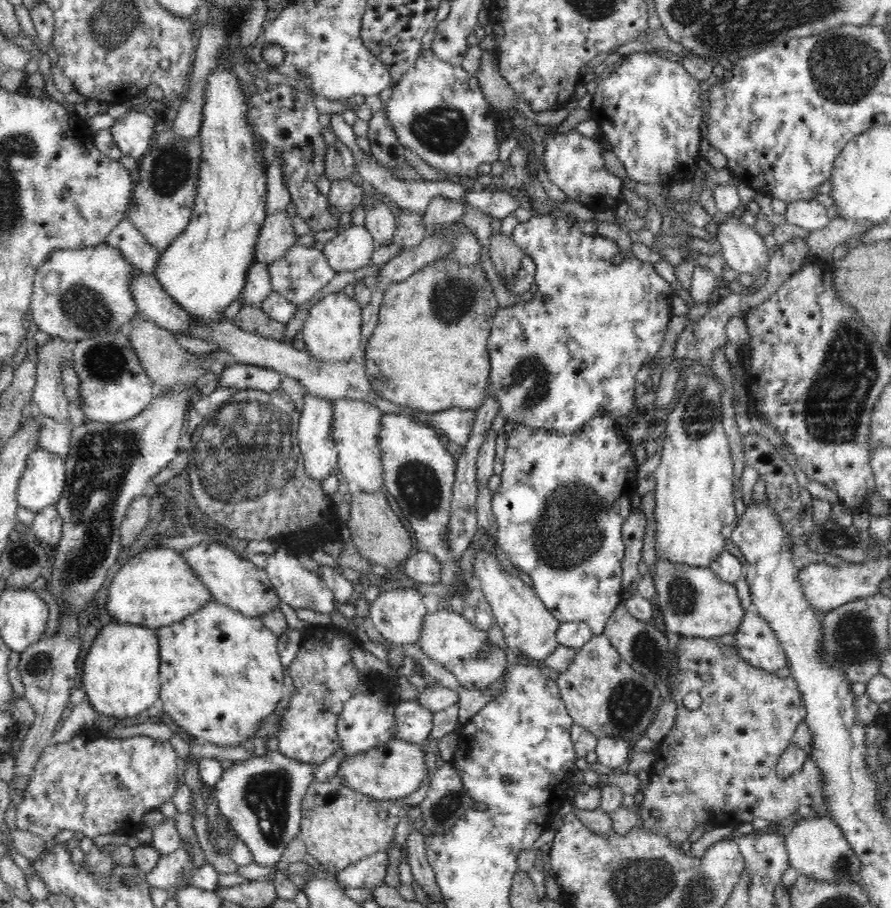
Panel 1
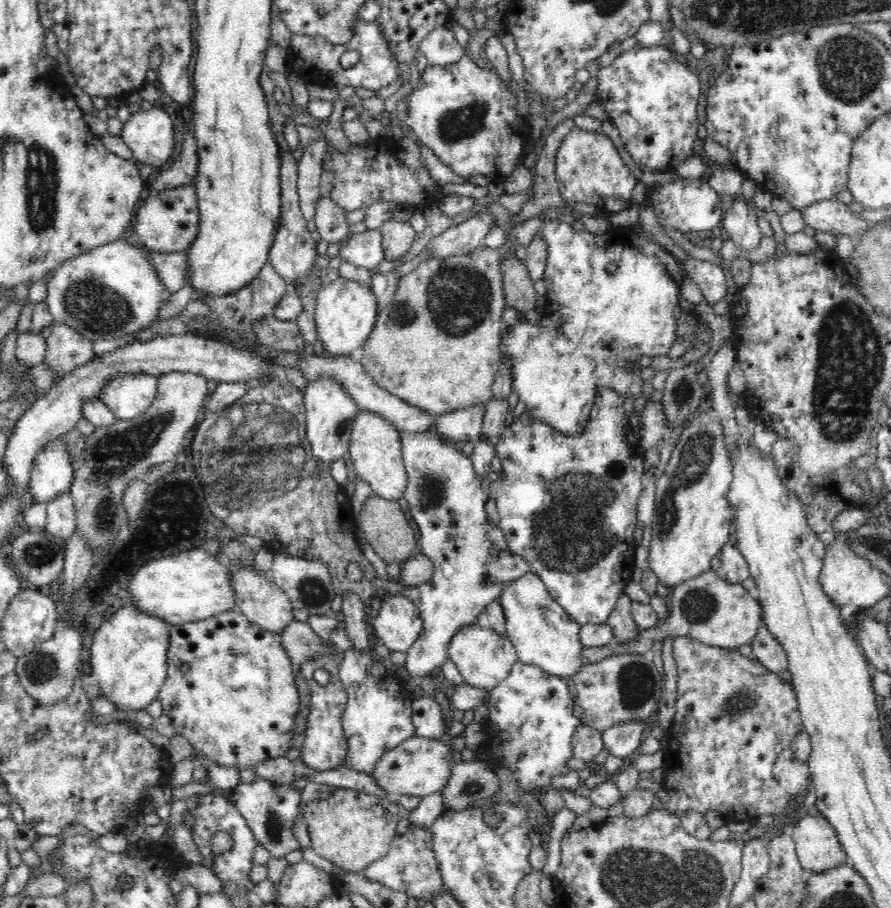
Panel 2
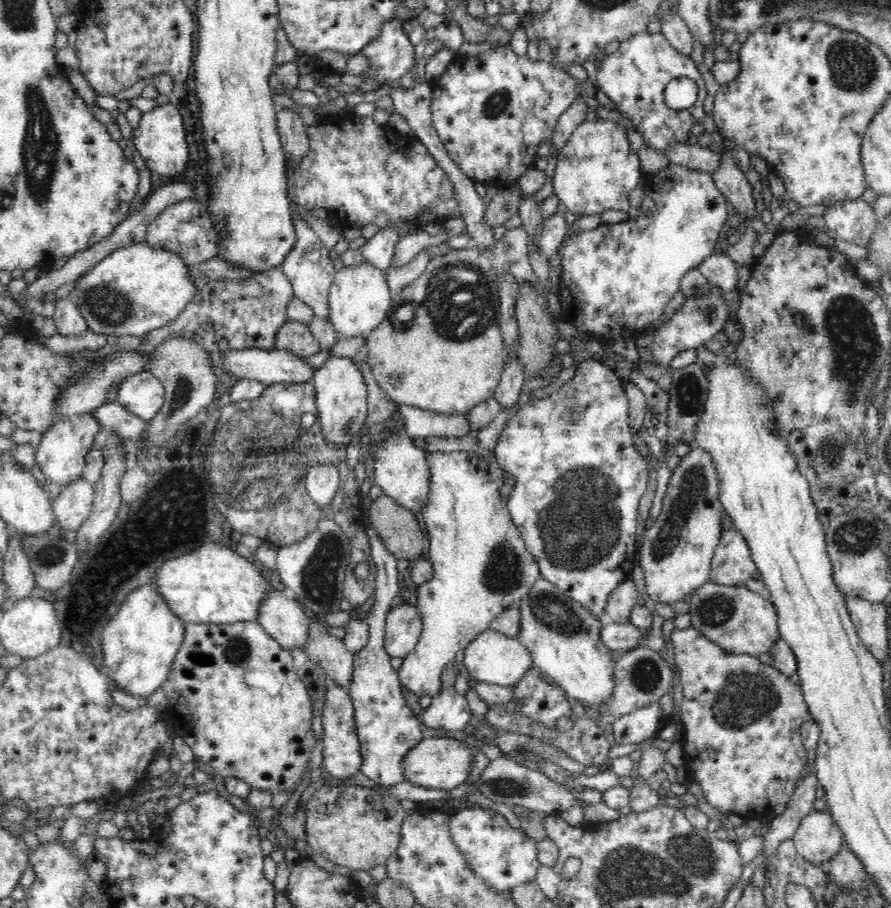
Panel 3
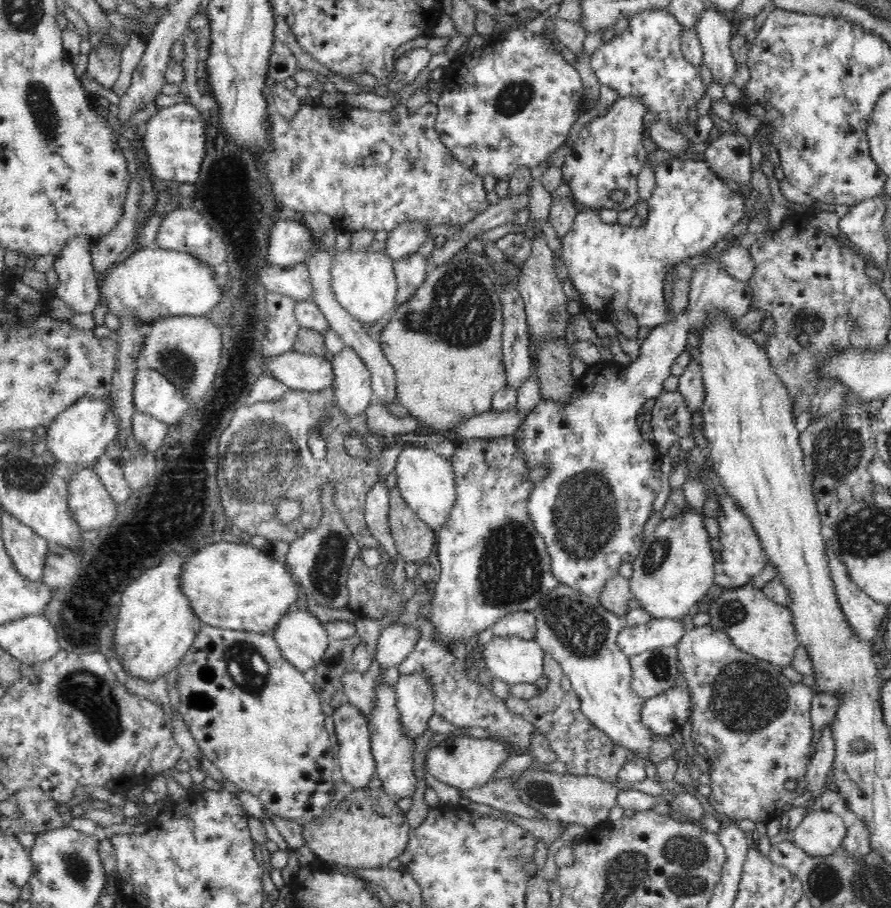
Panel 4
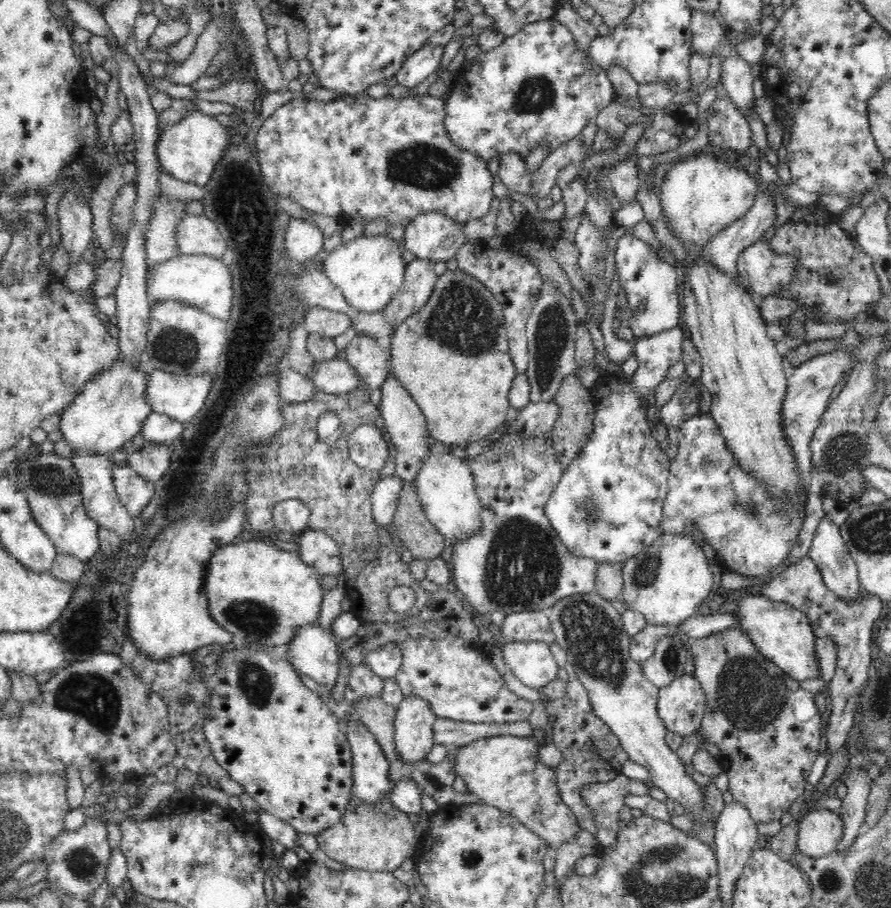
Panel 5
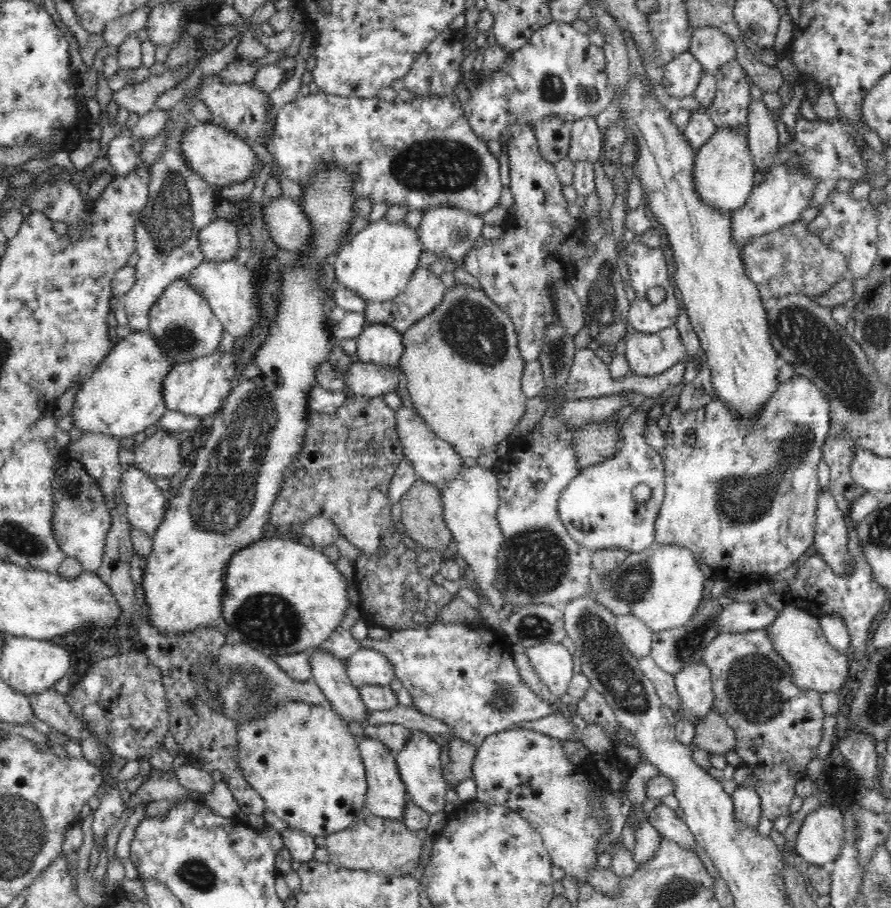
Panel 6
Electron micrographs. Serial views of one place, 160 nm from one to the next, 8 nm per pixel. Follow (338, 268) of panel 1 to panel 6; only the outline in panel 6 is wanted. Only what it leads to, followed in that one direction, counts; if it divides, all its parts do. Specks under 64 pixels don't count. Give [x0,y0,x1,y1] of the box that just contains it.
[417,207,483,261]

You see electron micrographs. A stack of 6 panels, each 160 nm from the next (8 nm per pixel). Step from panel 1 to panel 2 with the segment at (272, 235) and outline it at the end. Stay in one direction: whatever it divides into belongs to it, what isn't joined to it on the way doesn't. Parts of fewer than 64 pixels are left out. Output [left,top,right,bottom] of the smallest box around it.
[268,149,317,284]

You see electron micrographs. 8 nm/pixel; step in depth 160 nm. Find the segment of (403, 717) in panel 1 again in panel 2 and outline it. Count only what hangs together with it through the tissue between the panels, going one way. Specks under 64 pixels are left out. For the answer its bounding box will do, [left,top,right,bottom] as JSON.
[411,695,449,739]

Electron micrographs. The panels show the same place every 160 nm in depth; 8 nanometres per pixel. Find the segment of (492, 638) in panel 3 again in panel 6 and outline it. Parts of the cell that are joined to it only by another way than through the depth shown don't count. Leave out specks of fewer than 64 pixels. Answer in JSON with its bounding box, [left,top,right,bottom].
[525,642,574,699]

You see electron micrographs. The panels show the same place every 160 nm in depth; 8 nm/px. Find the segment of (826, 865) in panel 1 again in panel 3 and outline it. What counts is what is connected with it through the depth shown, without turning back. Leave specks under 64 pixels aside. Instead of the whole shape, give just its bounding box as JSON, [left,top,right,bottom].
[792,810,843,865]

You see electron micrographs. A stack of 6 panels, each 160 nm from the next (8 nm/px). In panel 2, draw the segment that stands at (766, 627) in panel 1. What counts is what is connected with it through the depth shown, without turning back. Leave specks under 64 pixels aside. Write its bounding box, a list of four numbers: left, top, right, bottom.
[751,622,788,673]

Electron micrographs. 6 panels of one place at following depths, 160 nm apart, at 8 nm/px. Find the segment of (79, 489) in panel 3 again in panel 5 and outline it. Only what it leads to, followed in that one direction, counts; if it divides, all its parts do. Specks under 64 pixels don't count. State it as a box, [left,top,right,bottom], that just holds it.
[71,452,134,540]

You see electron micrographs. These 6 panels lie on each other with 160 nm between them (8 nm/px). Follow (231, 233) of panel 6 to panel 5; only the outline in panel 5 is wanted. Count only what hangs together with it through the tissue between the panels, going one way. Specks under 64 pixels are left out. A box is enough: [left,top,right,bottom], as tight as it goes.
[176,213,226,259]

